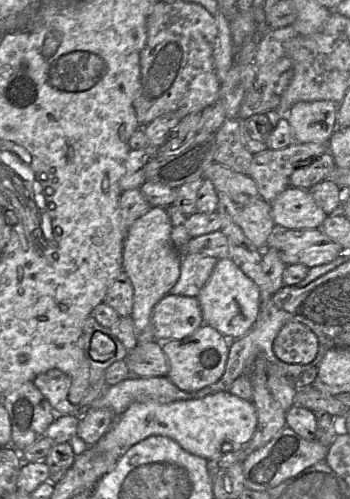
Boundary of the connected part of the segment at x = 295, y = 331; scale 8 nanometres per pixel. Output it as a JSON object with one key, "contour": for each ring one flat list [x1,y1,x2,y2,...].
{"contour":[[291,321,279,331,273,343,277,358,288,364,308,364,316,356,318,338,306,325]]}

